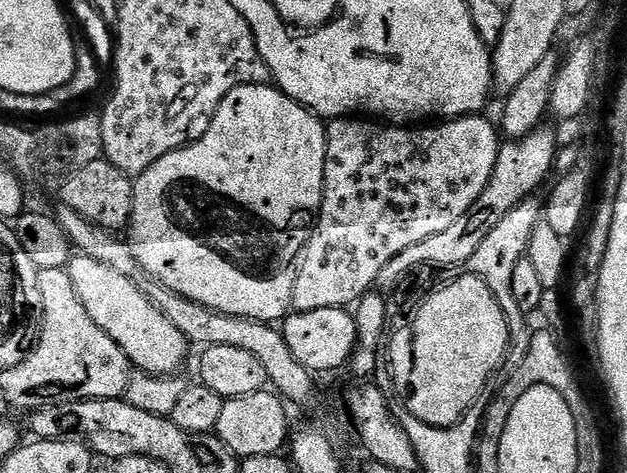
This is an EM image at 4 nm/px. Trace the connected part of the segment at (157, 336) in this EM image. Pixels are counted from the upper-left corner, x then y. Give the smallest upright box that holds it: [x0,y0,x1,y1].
[66,256,190,375]

